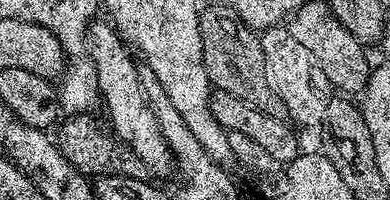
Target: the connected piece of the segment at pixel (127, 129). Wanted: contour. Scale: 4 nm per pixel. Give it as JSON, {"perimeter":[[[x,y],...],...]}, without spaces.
{"perimeter":[[[93,20],[88,24],[86,50],[96,69],[103,105],[105,107],[108,105],[108,114],[112,117],[110,129],[117,139],[135,154],[138,160],[142,160],[144,169],[149,175],[172,174],[174,170],[173,154],[160,131],[159,121],[151,110],[151,104],[147,102],[143,93],[137,63],[132,63],[133,55],[111,21],[100,21]]]}

